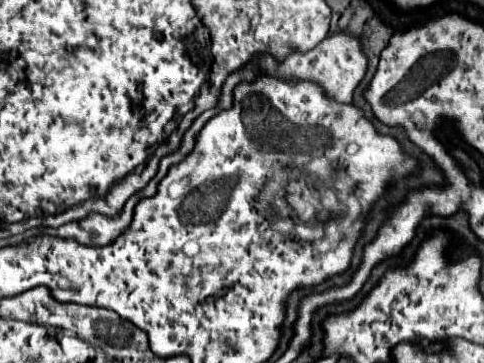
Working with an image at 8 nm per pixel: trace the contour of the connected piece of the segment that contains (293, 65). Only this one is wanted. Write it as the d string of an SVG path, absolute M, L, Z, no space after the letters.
M345 34L345 38L325 38L321 44L317 44L313 50L301 54L301 52L291 52L287 56L287 60L279 63L279 68L275 68L275 72L279 76L299 76L299 78L311 78L323 82L325 92L329 96L333 96L337 102L351 102L353 100L353 92L359 86L359 82L365 78L367 74L367 66L369 66L369 58L365 54L363 42L359 36L353 34Z

